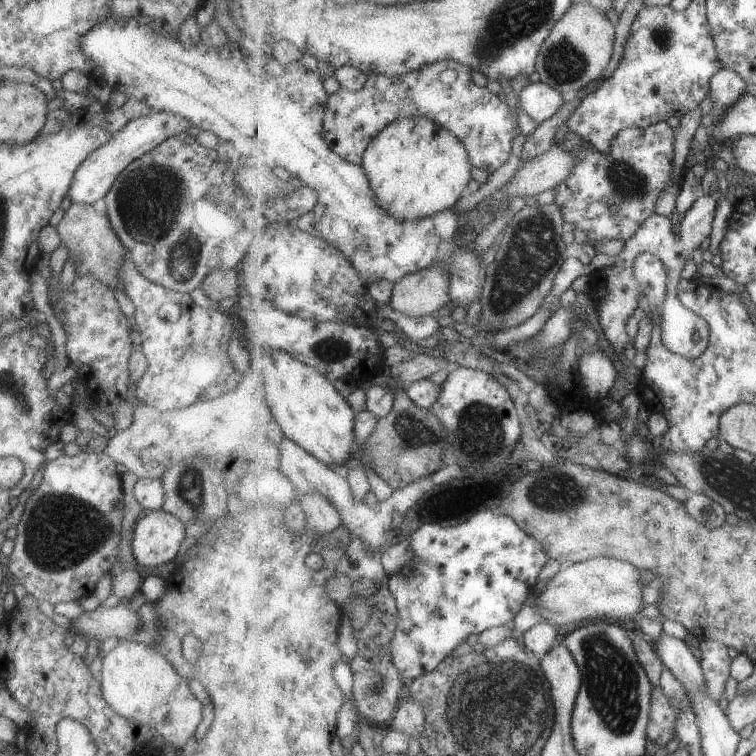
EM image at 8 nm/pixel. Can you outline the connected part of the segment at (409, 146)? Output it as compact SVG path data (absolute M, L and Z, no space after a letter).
M428 117L400 118L388 126L374 138L363 165L377 191L378 202L390 214L406 220L422 220L456 206L473 181L476 167L465 142Z

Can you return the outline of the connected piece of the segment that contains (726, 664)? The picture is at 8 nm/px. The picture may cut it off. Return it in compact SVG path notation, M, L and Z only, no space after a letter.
M703 639L699 649L702 652L702 666L708 678L708 690L714 700L725 694L726 682L733 676L733 658L725 642L716 639Z

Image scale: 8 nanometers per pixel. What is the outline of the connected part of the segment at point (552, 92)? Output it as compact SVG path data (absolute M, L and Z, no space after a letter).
M540 80L537 83L530 83L523 88L519 99L521 101L519 106L533 120L541 124L556 116L568 97L562 94L558 88L554 88Z

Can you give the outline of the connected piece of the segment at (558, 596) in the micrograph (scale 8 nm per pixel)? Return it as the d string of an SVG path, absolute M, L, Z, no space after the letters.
M598 557L581 563L573 563L568 568L561 568L546 586L546 590L538 591L535 589L538 598L538 610L548 618L548 623L559 626L566 624L576 624L582 620L594 620L602 616L612 617L612 620L626 620L631 617L637 618L640 612L646 608L644 602L644 590L647 585L642 582L643 570L629 562L610 557Z

